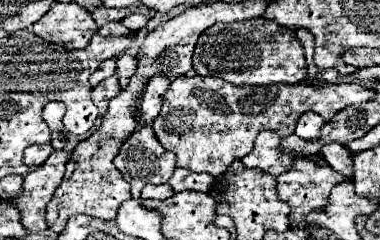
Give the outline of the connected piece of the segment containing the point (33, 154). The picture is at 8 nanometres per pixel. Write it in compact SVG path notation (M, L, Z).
M48 143L48 145L30 145L30 147L26 147L26 151L24 151L24 163L26 163L30 169L34 169L34 167L42 165L52 151L54 151L54 147L52 147L50 143Z

